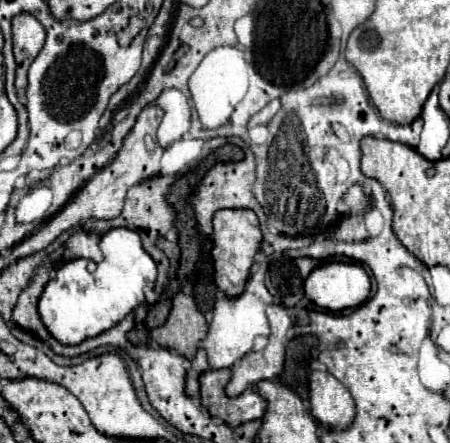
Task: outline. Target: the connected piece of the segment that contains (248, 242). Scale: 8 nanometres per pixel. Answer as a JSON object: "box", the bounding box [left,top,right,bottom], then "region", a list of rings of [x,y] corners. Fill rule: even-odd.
{"box":[214,210,262,296],"region":[[[218,210],[214,214],[214,282],[228,296],[240,296],[246,288],[250,266],[260,250],[262,234],[258,218],[252,210]]]}

